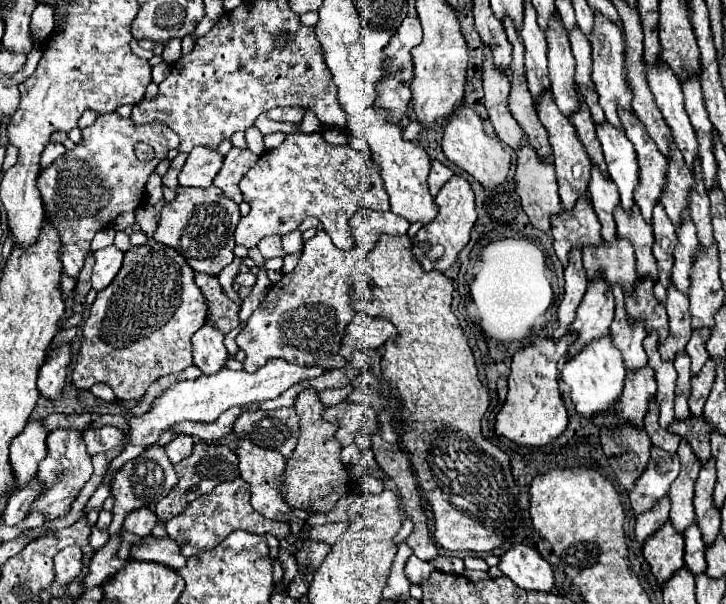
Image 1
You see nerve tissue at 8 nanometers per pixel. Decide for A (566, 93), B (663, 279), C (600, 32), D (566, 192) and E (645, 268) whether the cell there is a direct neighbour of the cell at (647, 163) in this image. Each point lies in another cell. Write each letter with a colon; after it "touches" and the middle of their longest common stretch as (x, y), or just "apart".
A: apart
B: touches (652, 212)
C: touches (618, 114)
D: apart
E: touches (642, 216)

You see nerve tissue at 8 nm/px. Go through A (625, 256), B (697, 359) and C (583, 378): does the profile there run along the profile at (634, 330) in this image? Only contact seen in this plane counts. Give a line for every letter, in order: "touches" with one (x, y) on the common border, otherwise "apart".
A: touches (620, 285)
B: apart
C: touches (619, 350)

